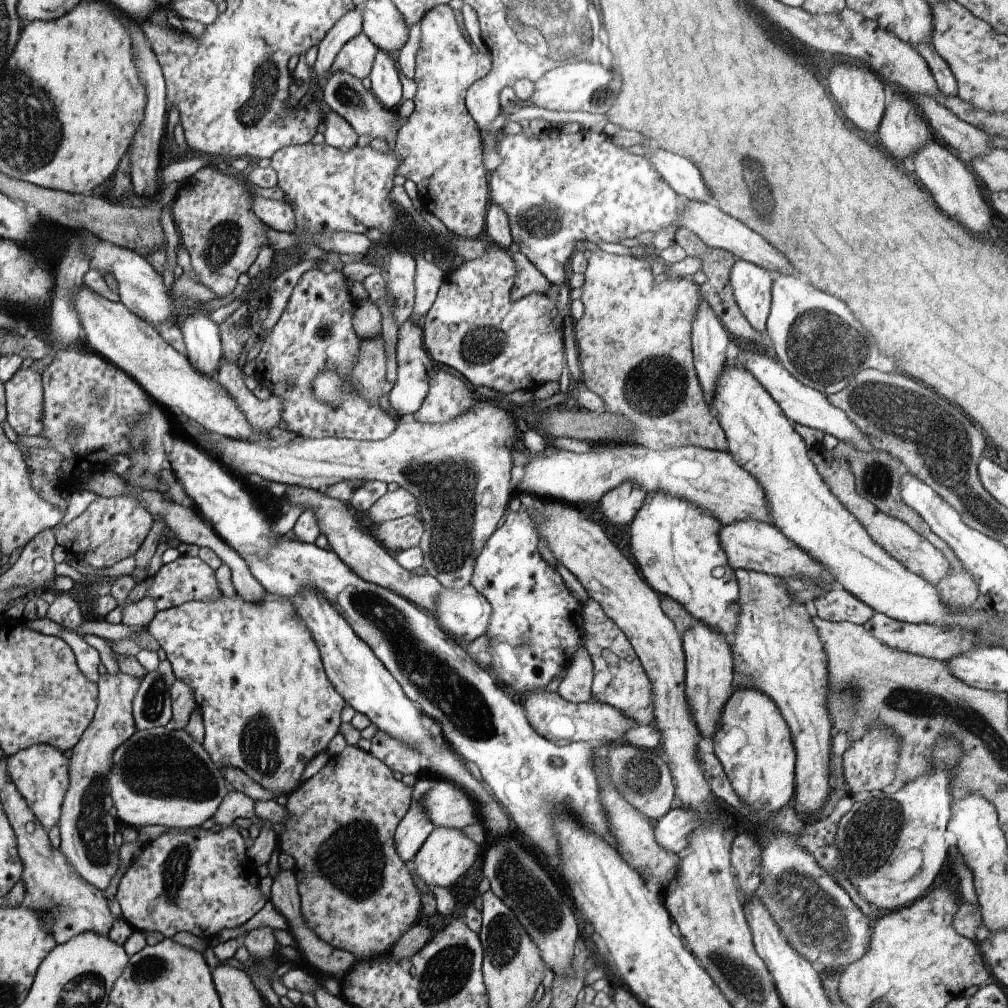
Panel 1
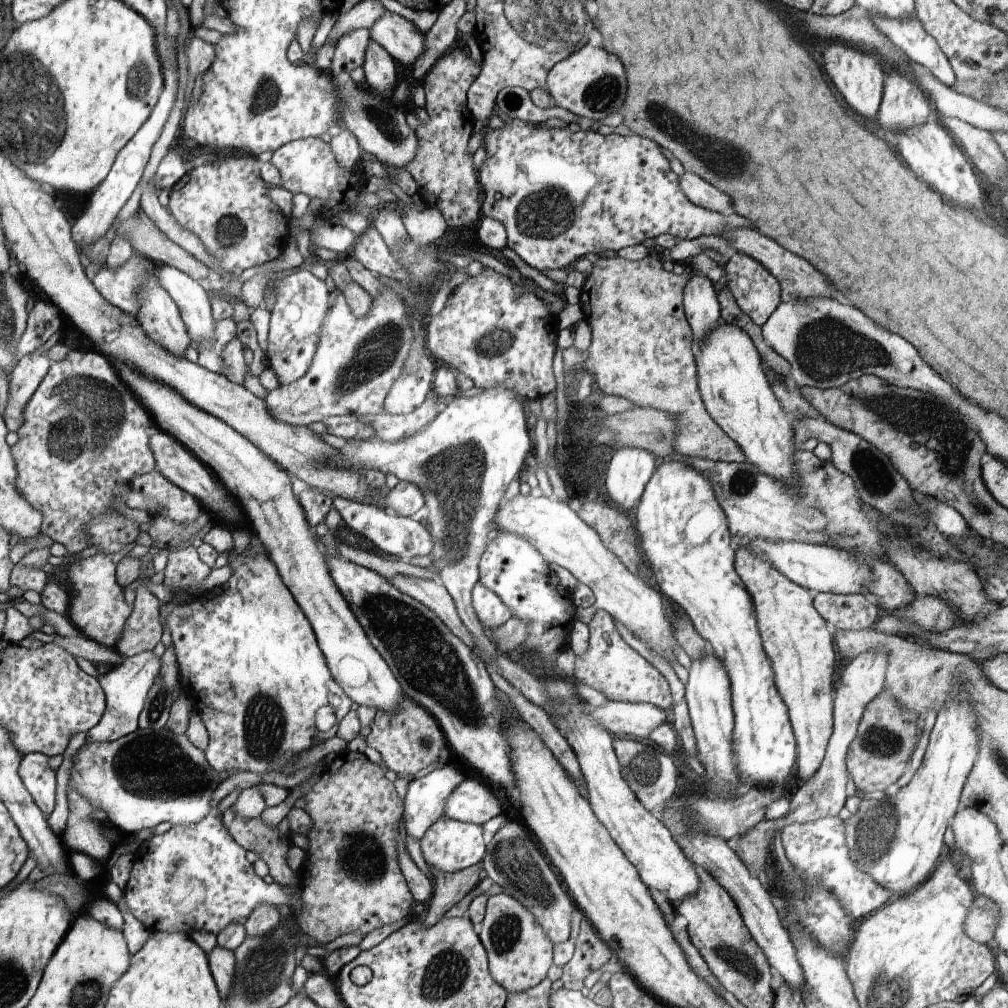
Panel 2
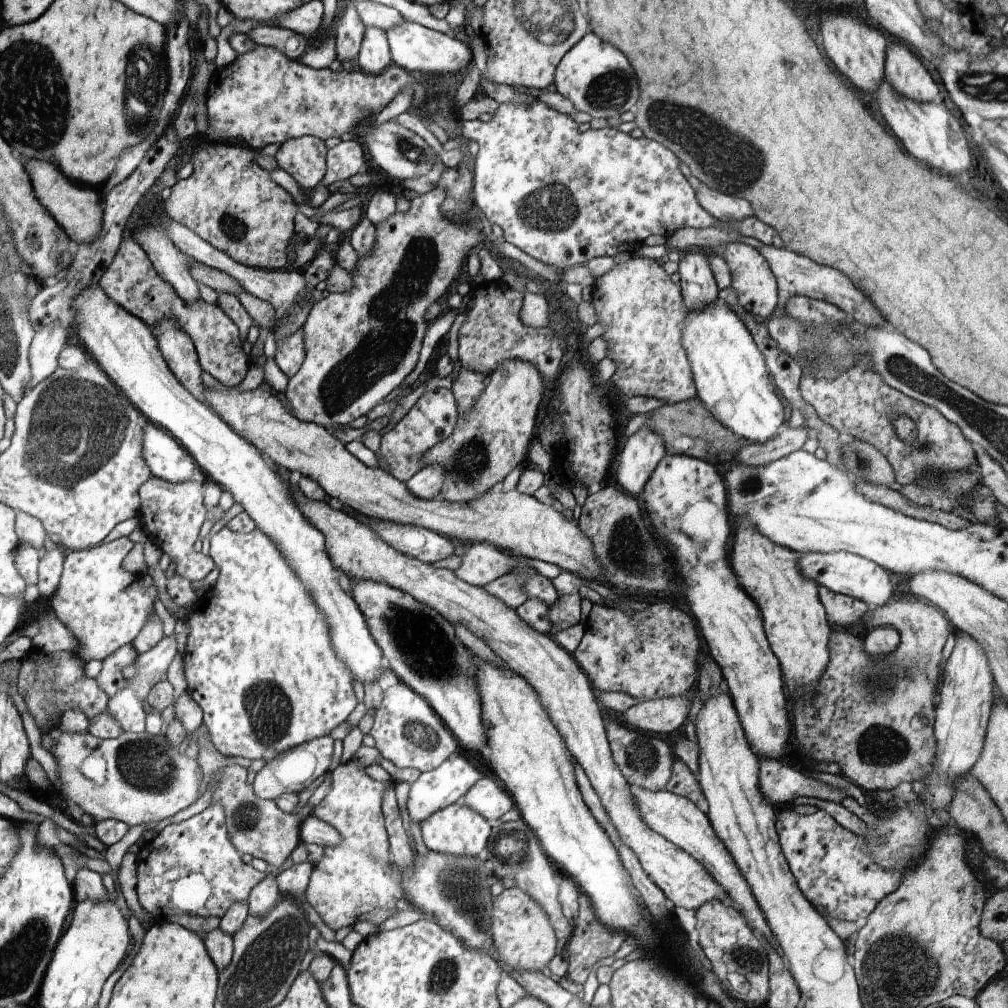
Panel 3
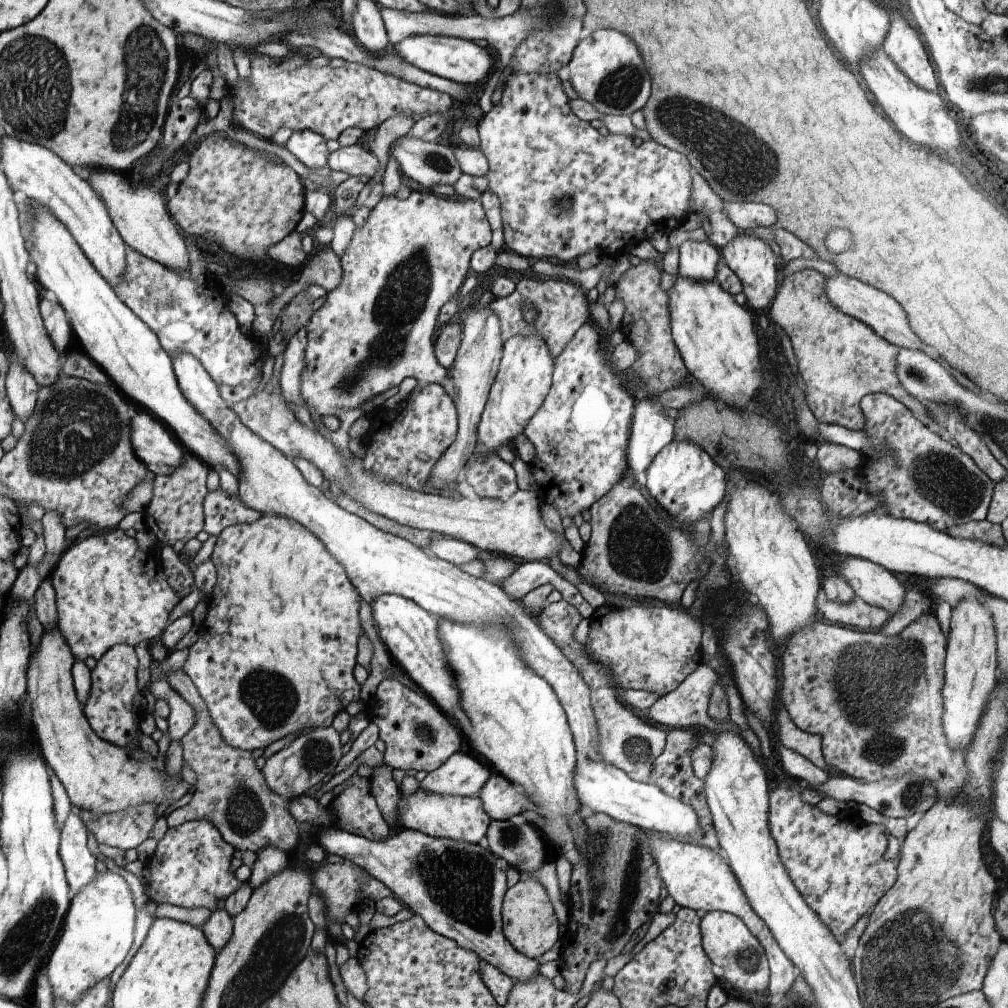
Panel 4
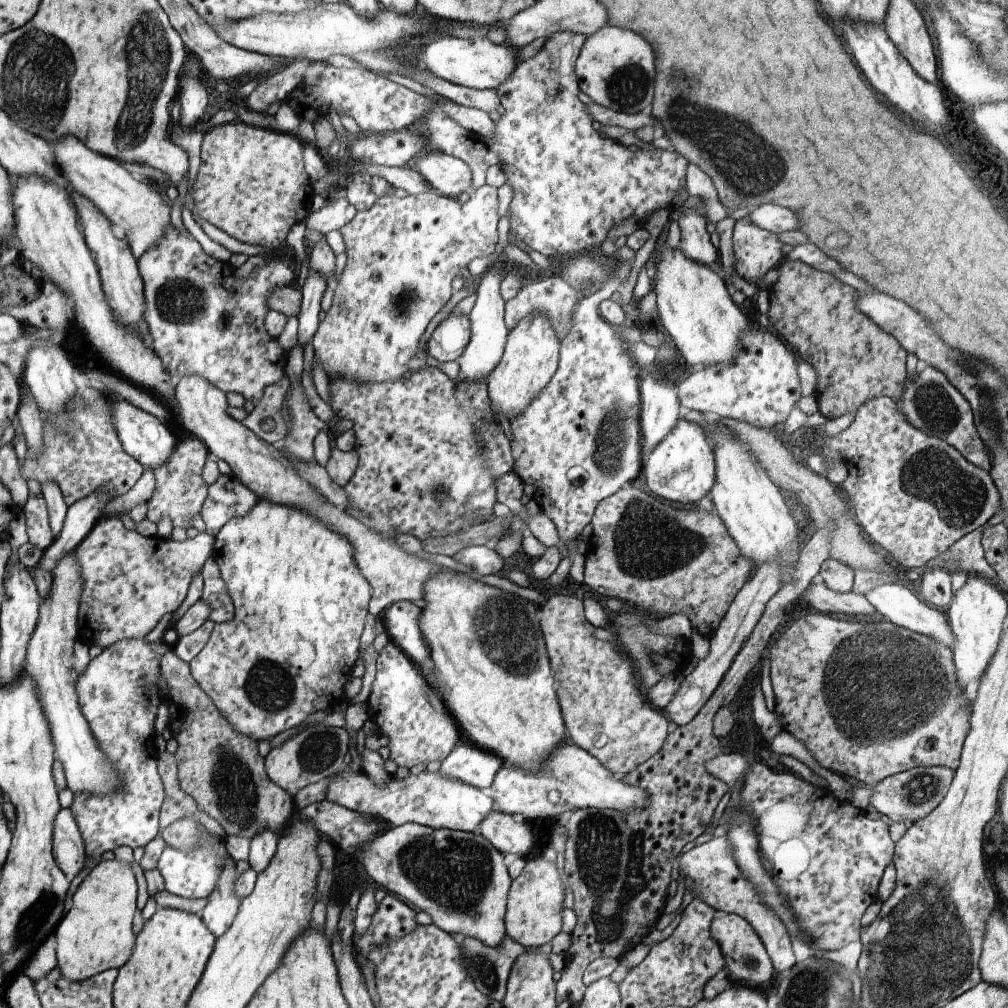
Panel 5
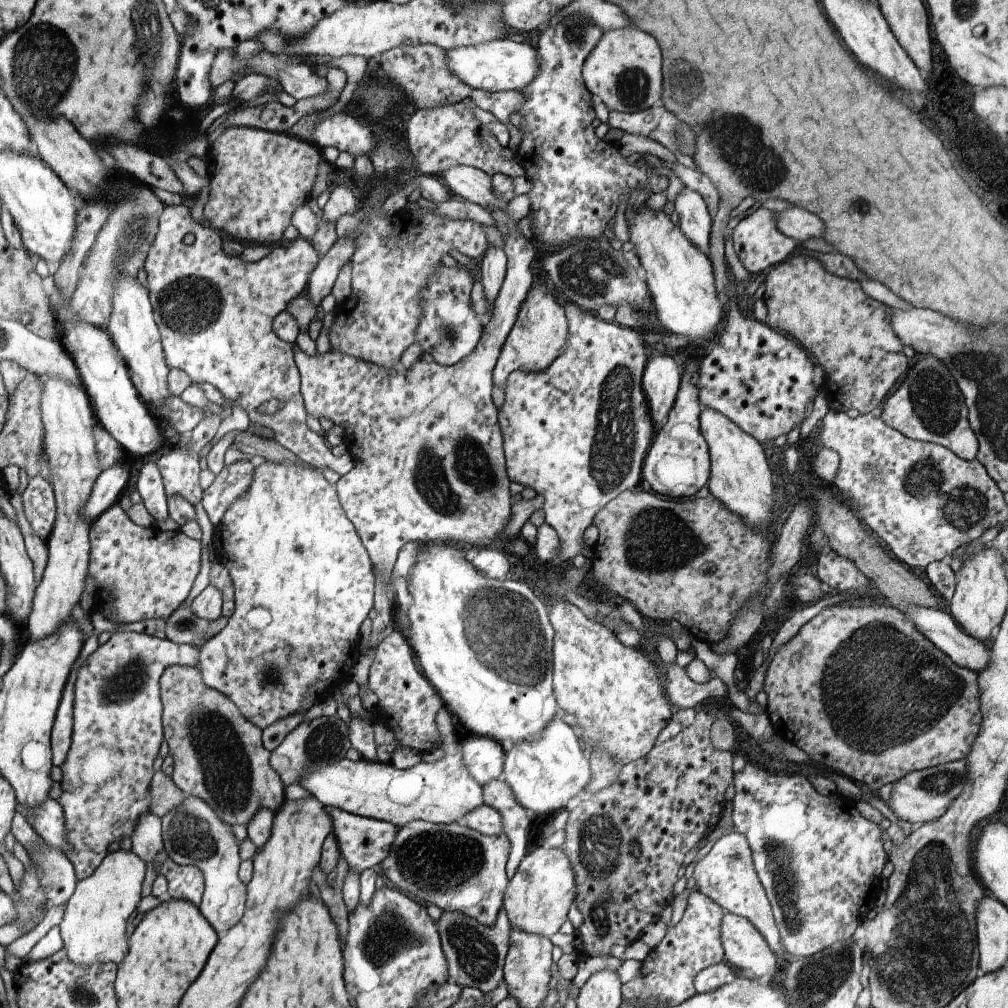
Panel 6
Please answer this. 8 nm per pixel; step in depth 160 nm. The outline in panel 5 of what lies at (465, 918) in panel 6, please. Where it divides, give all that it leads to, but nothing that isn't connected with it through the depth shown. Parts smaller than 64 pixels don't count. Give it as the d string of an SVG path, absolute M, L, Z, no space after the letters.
M452 933L451 936L460 945L463 963L476 988L487 997L501 1001L505 997L514 959L527 948L507 934L495 947L489 947L480 939L468 935Z

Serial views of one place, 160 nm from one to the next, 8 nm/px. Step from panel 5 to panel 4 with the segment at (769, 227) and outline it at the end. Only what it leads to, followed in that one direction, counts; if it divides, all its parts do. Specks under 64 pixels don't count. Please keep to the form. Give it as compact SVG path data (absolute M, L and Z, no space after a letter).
M726 202L724 210L739 230L752 230L758 226L774 227L778 218L774 208L756 202Z

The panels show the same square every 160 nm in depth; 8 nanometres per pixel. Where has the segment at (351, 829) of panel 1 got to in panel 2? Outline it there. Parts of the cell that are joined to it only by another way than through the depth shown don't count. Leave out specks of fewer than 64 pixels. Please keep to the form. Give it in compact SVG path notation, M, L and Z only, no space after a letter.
M345 750L339 754L330 766L326 766L320 776L320 780L318 780L313 788L309 792L306 792L302 798L306 800L304 810L311 816L313 827L312 830L306 834L306 838L309 840L309 848L306 850L306 856L304 862L302 862L303 865L298 871L300 872L299 878L303 910L300 913L293 913L299 923L301 932L308 934L311 938L315 938L320 944L328 944L328 942L332 942L332 940L336 940L338 936L348 934L348 932L359 932L366 936L370 931L376 930L376 928L386 926L386 924L392 924L392 922L398 922L406 918L406 916L411 915L411 906L414 906L415 898L410 892L408 883L400 870L395 845L396 834L398 834L398 820L400 820L400 816L402 816L402 800L398 798L394 784L384 776L384 765L372 764L364 753Z

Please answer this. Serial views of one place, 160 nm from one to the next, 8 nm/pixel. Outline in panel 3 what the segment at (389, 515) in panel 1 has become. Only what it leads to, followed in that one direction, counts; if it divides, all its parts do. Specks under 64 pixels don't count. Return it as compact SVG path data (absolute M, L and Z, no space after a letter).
M442 463L425 466L405 483L415 497L426 500L436 499L436 496L443 492L445 468Z

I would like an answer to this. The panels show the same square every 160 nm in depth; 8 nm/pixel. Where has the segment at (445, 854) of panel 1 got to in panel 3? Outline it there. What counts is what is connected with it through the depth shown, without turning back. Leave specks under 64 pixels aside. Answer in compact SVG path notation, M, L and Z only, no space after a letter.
M458 800L433 812L423 821L419 822L421 836L424 844L434 853L444 853L459 857L478 856L485 846L491 834L492 827L482 815L475 813L467 807L462 800Z

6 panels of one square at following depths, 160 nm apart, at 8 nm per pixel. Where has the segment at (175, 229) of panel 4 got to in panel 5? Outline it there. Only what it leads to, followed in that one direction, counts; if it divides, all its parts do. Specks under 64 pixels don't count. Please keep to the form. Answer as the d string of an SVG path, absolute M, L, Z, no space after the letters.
M74 136L70 140L50 142L56 154L57 164L67 178L69 186L86 196L112 222L124 228L134 258L140 259L150 245L156 244L170 225L171 208L152 188L153 182L135 180L116 159L90 150Z

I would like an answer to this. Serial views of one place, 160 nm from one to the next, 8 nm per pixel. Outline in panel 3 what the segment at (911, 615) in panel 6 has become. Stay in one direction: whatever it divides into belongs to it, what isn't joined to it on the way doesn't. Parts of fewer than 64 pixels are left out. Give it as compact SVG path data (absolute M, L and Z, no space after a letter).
M838 551L802 554L799 567L802 574L807 576L807 579L815 580L820 587L826 587L835 593L850 595L865 602L870 608L886 604L895 594L888 571L873 560L854 553Z

